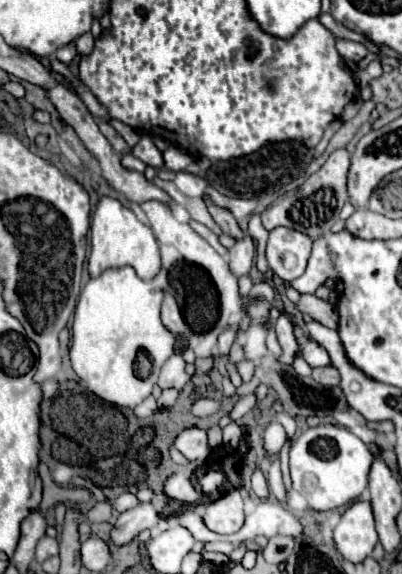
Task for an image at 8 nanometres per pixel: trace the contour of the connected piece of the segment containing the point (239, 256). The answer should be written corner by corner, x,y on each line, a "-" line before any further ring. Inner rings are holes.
244,236
242,240
238,240
228,250
228,260
230,260
232,272
236,276
248,274
252,268
252,262
254,262
254,254
256,254
256,246
254,246
254,240
250,236

